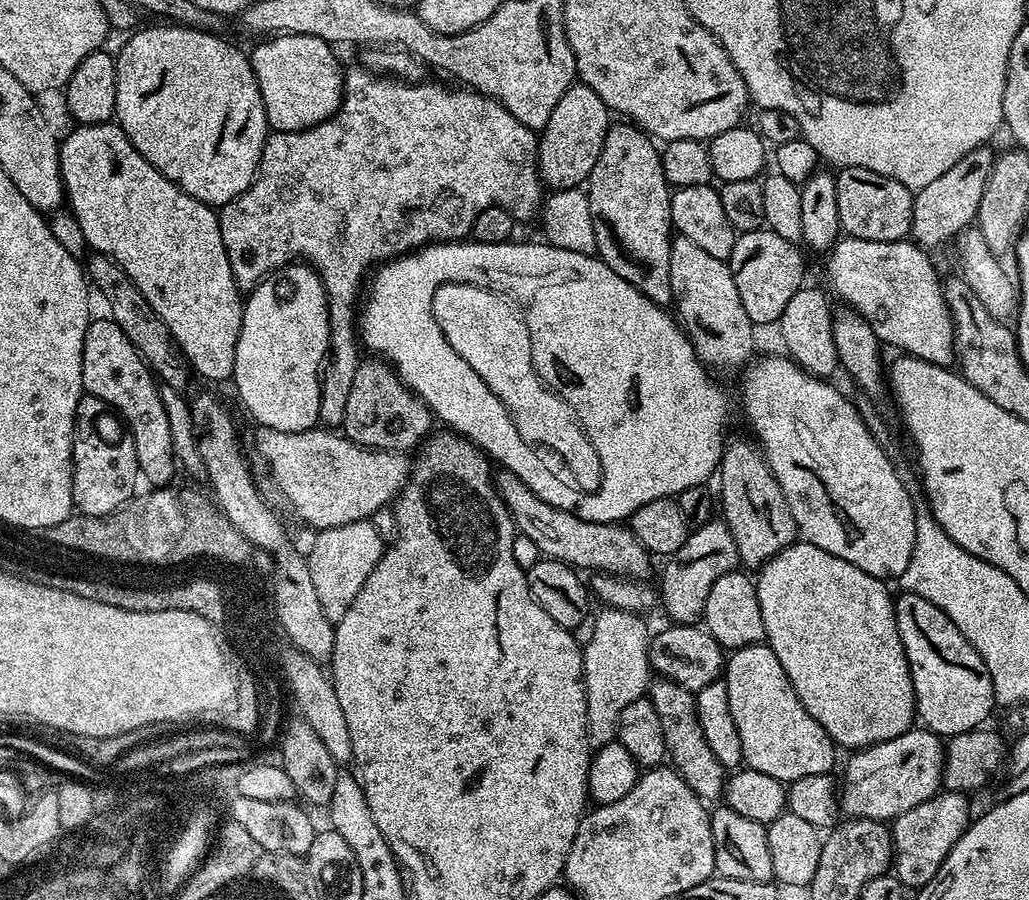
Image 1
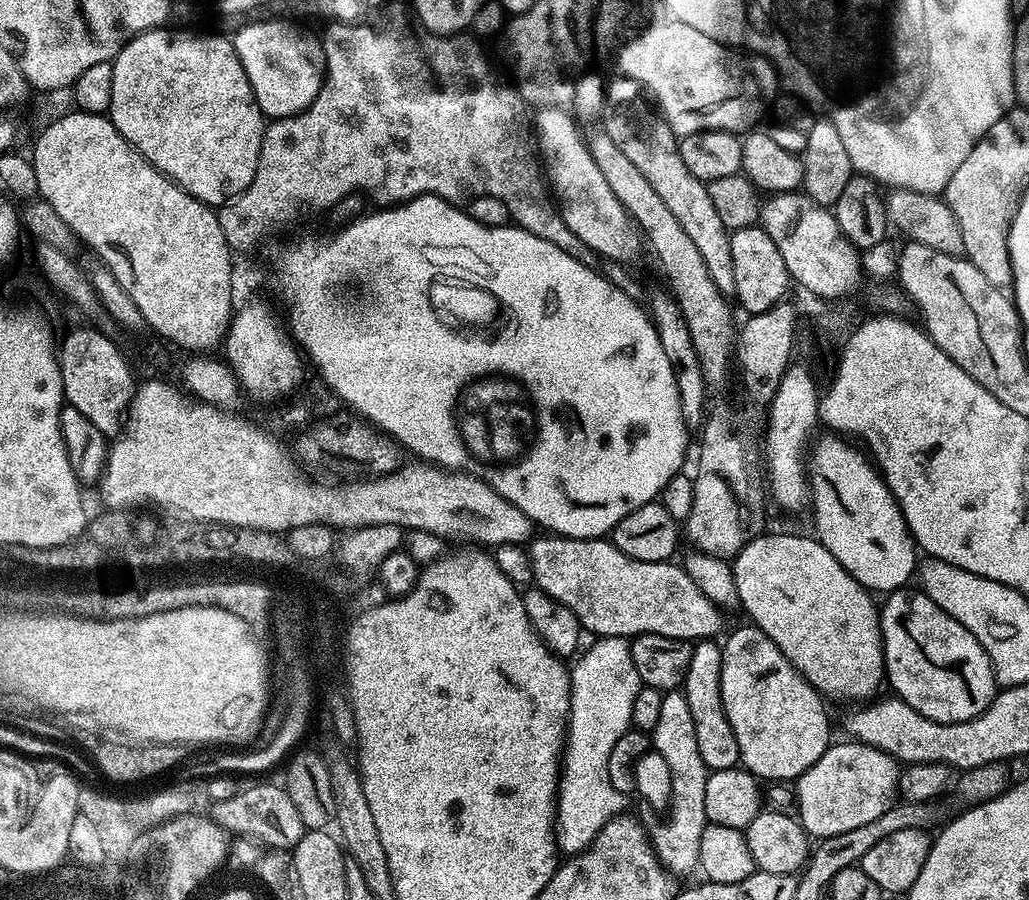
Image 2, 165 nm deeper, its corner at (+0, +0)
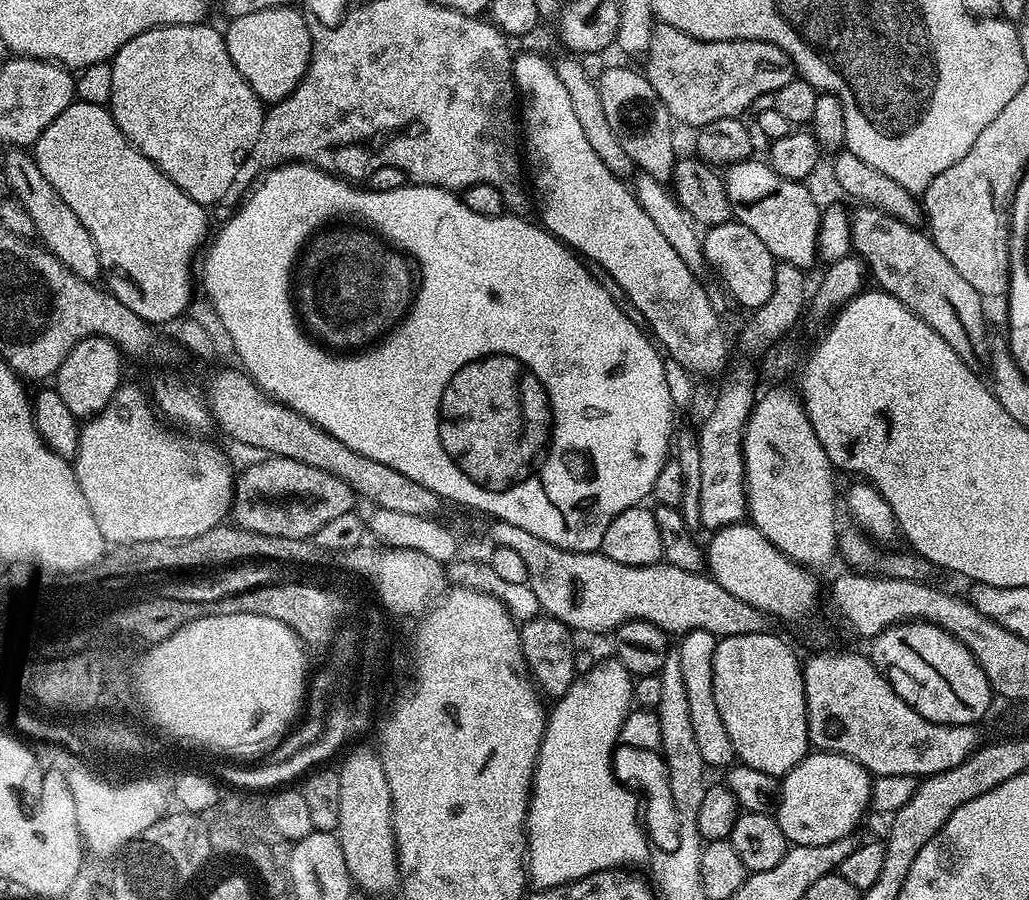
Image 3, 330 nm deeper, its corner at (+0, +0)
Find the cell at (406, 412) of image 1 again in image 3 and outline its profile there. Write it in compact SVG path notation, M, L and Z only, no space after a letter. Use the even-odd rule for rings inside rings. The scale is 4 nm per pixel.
M268 456L264 460L248 467L234 484L233 503L230 514L233 523L256 533L308 538L330 520L355 509L357 496L352 487L344 481L337 481L335 476L327 474L306 474L304 464L296 460L287 460L284 456Z

